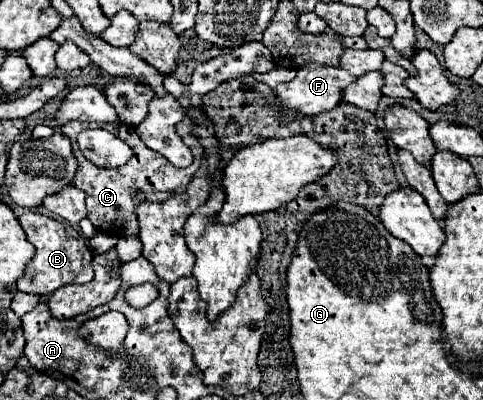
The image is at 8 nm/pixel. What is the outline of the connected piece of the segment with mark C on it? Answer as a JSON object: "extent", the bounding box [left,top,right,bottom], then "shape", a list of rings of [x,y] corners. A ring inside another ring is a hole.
{"extent":[61,117,205,237],"shape":[[[185,117],[179,123],[179,135],[183,137],[183,141],[187,141],[187,147],[191,149],[195,161],[193,165],[189,165],[187,169],[177,169],[173,163],[169,163],[163,155],[157,155],[157,151],[151,151],[149,147],[145,147],[145,143],[141,143],[139,135],[135,133],[135,127],[123,125],[121,121],[117,123],[99,123],[99,127],[111,131],[113,135],[121,137],[123,141],[127,141],[127,145],[133,149],[133,159],[127,161],[127,165],[113,169],[113,171],[103,171],[99,167],[95,167],[91,161],[85,159],[85,155],[79,151],[77,147],[77,135],[79,131],[83,131],[85,127],[97,127],[97,123],[81,123],[81,121],[69,121],[61,127],[61,133],[67,135],[73,143],[73,153],[79,159],[79,167],[77,167],[77,175],[73,179],[73,187],[81,189],[87,193],[87,219],[95,225],[97,231],[113,235],[113,237],[125,237],[125,235],[139,235],[139,223],[135,217],[135,209],[139,203],[153,203],[153,201],[163,201],[169,199],[173,193],[185,193],[189,181],[193,179],[193,175],[197,173],[197,169],[201,167],[203,159],[205,159],[205,151],[201,149],[201,139],[197,139],[197,135],[193,135],[193,117]]]}

